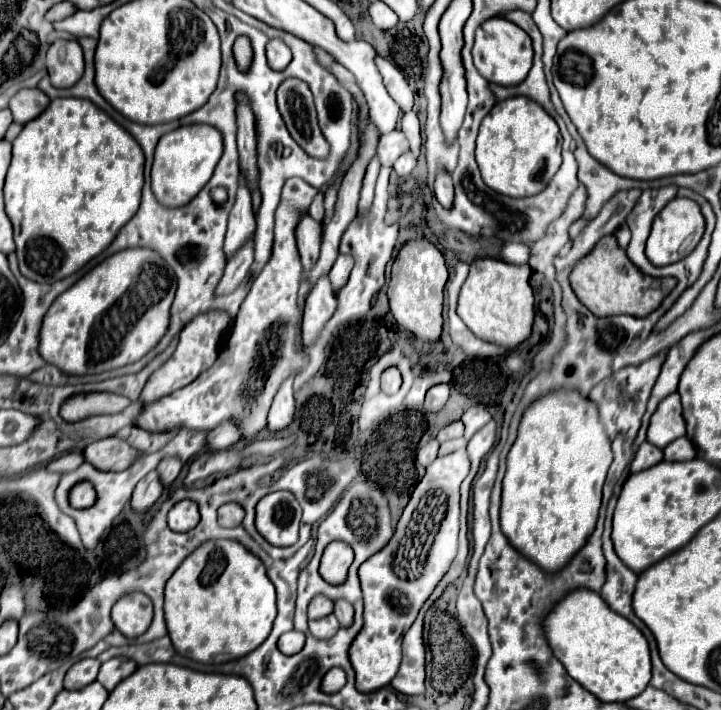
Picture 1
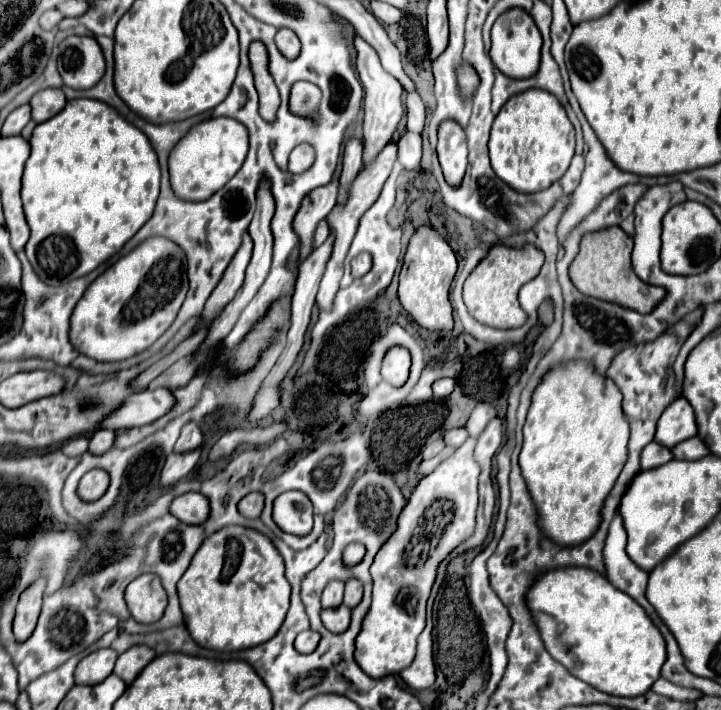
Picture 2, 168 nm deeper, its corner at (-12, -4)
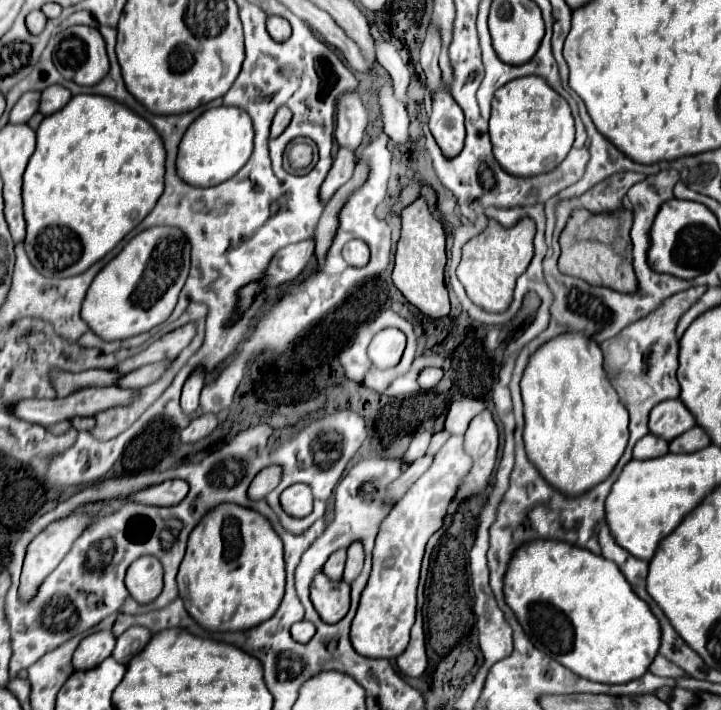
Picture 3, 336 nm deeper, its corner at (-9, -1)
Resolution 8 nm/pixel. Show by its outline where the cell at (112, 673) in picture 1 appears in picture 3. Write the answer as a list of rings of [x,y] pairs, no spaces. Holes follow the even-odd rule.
[[[139,625],[129,627],[123,635],[117,637],[117,645],[115,645],[115,649],[113,649],[113,657],[115,657],[119,663],[127,665],[129,659],[147,645],[149,637],[151,637],[151,631],[149,631],[147,627],[139,627]]]

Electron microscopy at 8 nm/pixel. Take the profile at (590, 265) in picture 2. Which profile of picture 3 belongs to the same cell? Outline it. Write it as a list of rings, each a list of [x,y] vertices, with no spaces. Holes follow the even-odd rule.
[[[619,207],[611,213],[591,213],[587,209],[575,209],[559,237],[561,257],[559,271],[571,277],[579,277],[591,285],[611,287],[615,291],[631,293],[637,289],[637,279],[631,267],[631,239],[629,229],[633,223],[633,211]]]

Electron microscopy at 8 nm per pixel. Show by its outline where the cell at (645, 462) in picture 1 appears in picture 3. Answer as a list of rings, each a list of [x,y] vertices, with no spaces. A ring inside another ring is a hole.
[[[647,433],[645,437],[641,437],[641,441],[637,441],[637,445],[633,449],[633,457],[635,459],[653,459],[653,457],[665,455],[667,451],[669,451],[669,443],[665,439]]]

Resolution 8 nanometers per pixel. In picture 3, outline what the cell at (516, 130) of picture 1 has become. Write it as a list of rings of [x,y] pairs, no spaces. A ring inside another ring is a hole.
[[[521,77],[497,89],[491,103],[489,135],[499,165],[511,175],[529,177],[555,169],[567,157],[575,125],[569,103],[543,77]]]

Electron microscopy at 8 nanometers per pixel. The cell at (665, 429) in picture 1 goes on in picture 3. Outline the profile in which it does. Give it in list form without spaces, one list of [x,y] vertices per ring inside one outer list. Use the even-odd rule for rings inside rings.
[[[679,399],[661,401],[649,413],[649,431],[665,441],[679,437],[681,433],[689,431],[693,425],[695,425],[693,415]]]

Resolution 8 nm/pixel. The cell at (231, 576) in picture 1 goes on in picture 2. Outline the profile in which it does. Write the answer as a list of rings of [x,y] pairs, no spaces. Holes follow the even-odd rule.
[[[226,526],[204,540],[178,582],[180,608],[196,644],[218,652],[260,646],[280,630],[290,598],[284,562],[272,542],[250,528]]]

